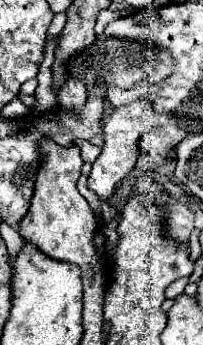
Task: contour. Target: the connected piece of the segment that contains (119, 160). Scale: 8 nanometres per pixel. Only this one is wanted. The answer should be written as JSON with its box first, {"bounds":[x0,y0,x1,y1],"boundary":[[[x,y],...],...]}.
{"bounds":[89,100,155,202],"boundary":[[[135,100],[123,108],[111,110],[111,114],[103,120],[103,130],[105,130],[105,144],[101,148],[99,158],[93,162],[91,174],[89,174],[89,190],[93,190],[101,202],[107,202],[117,188],[117,182],[123,180],[135,166],[137,156],[139,156],[139,138],[155,126],[155,114],[149,110],[149,104],[145,100]]]}

